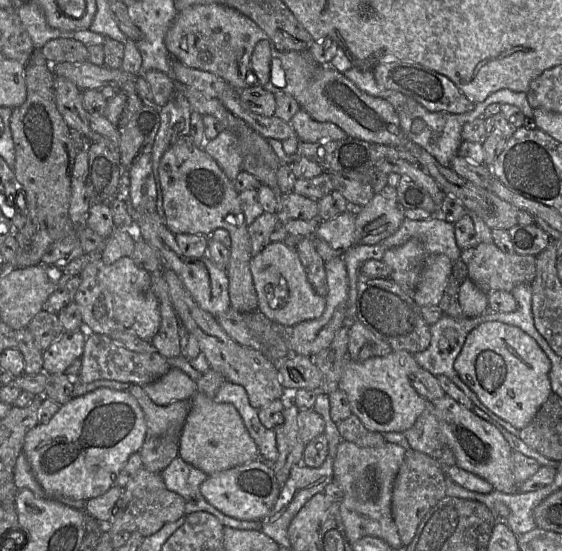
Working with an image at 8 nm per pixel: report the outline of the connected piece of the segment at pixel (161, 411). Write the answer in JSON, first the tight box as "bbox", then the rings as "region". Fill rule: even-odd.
{"bbox":[127,384,191,436],"region":[[[134,384],[127,391],[137,400],[144,413],[147,436],[161,435],[167,429],[180,429],[182,432],[191,409],[191,401],[177,401],[161,406],[147,396],[143,386]]]}

